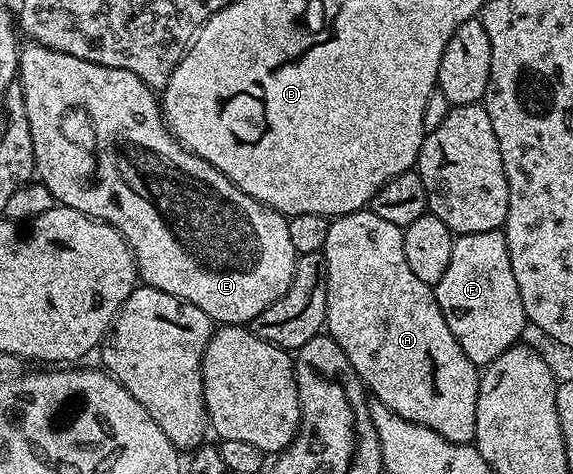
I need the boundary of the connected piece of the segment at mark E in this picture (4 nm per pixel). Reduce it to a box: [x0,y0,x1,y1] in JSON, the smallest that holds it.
[16,42,299,325]

